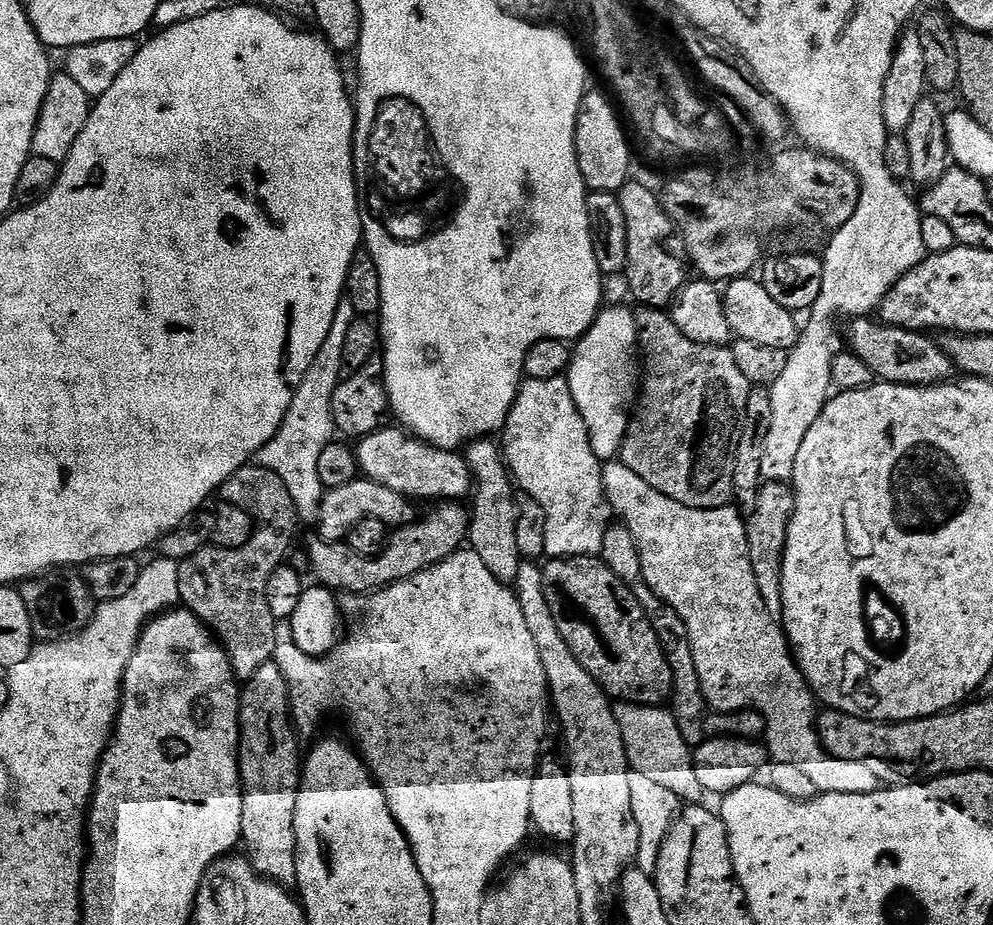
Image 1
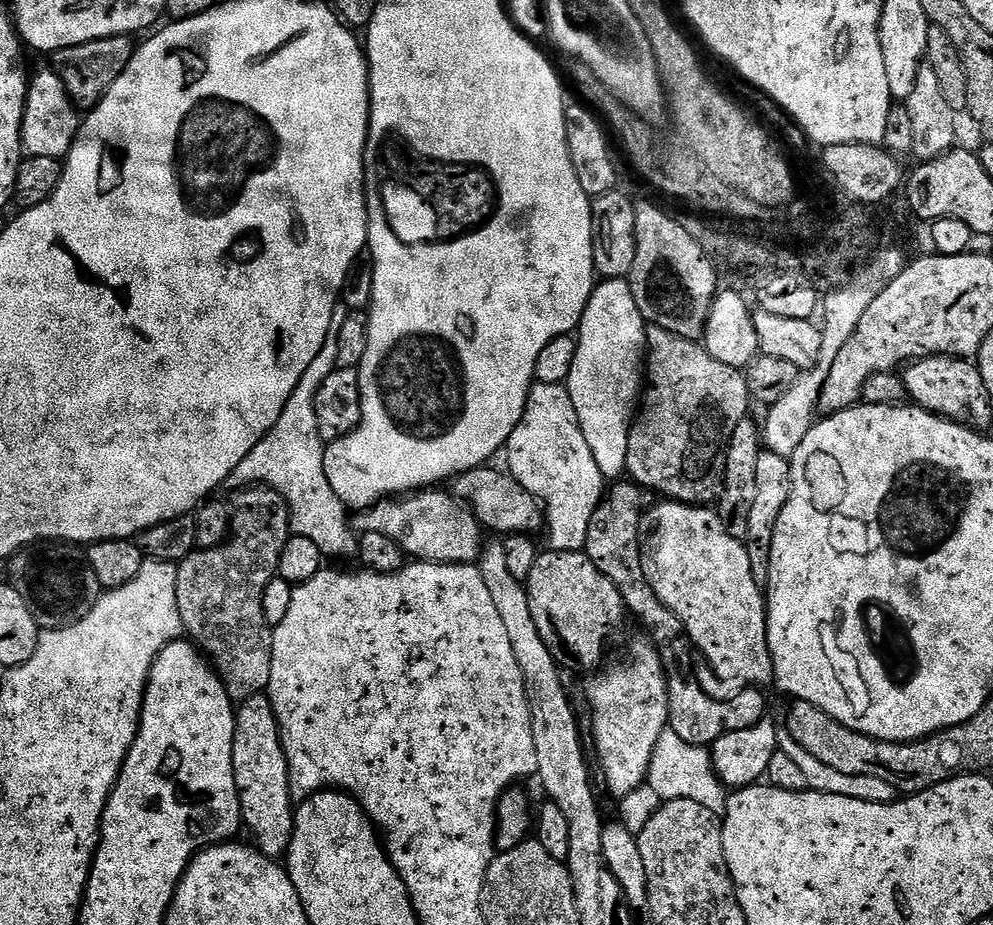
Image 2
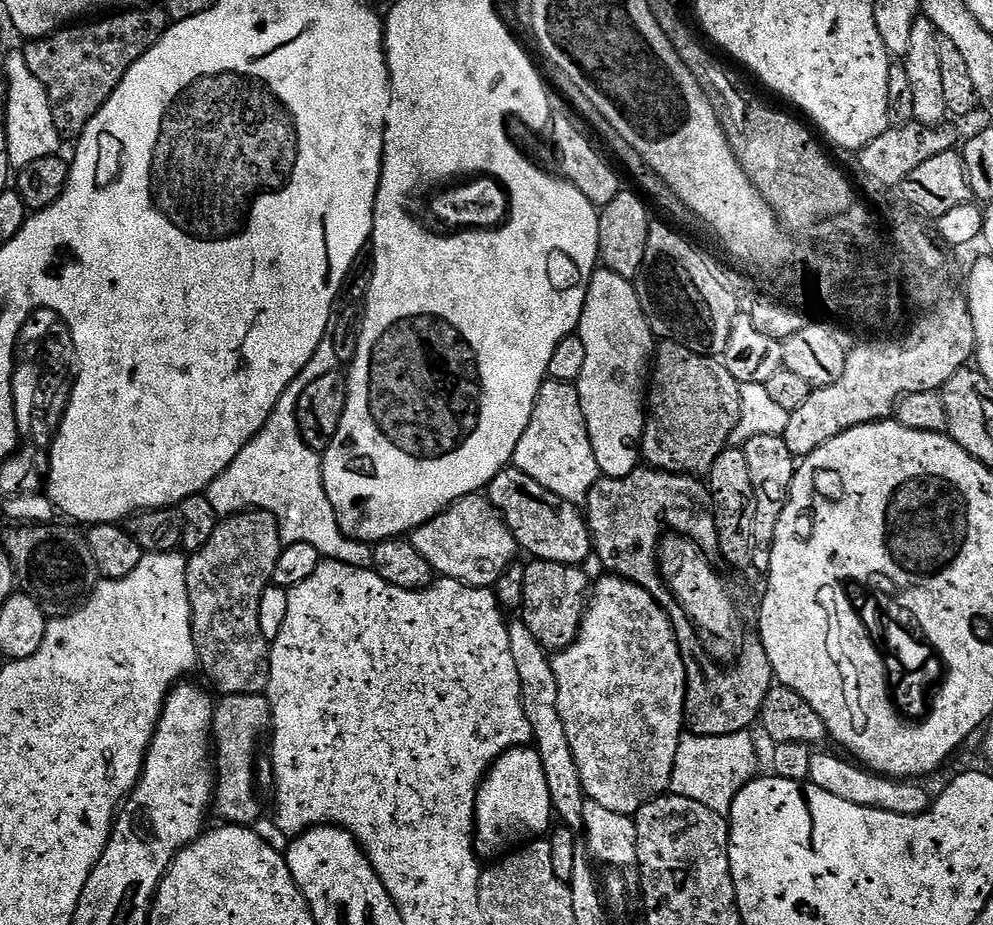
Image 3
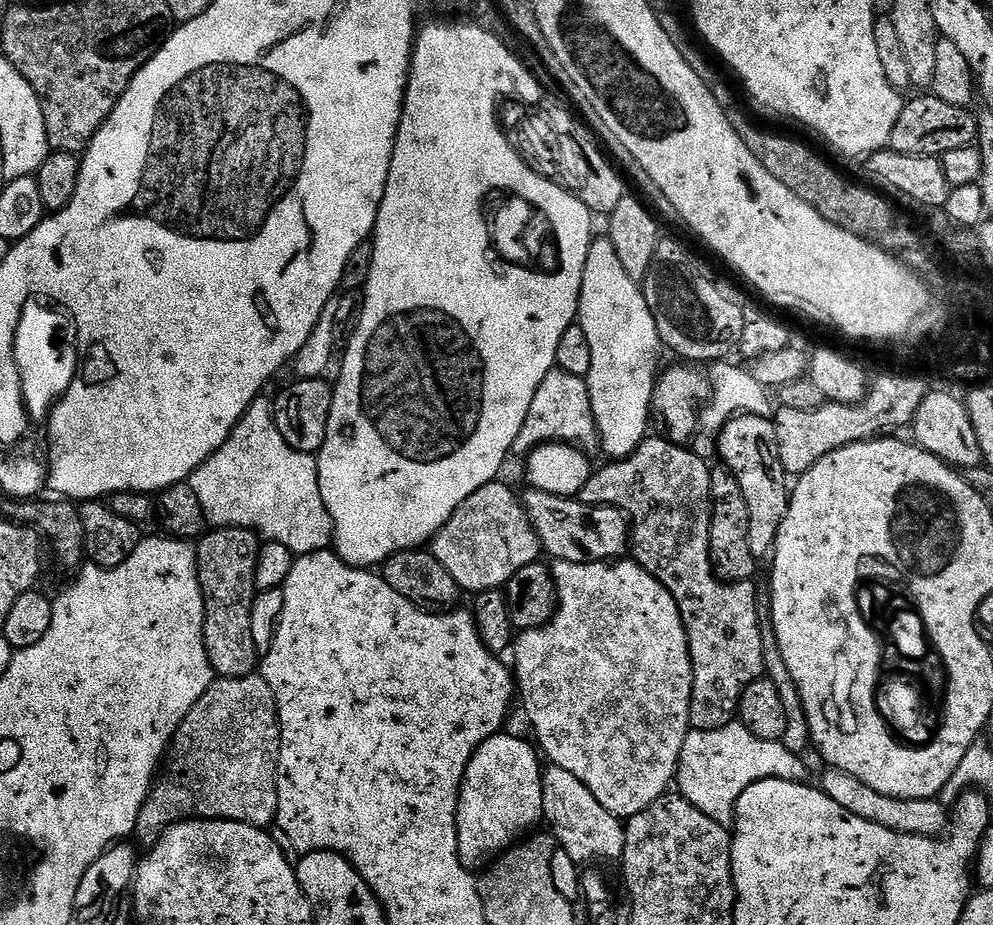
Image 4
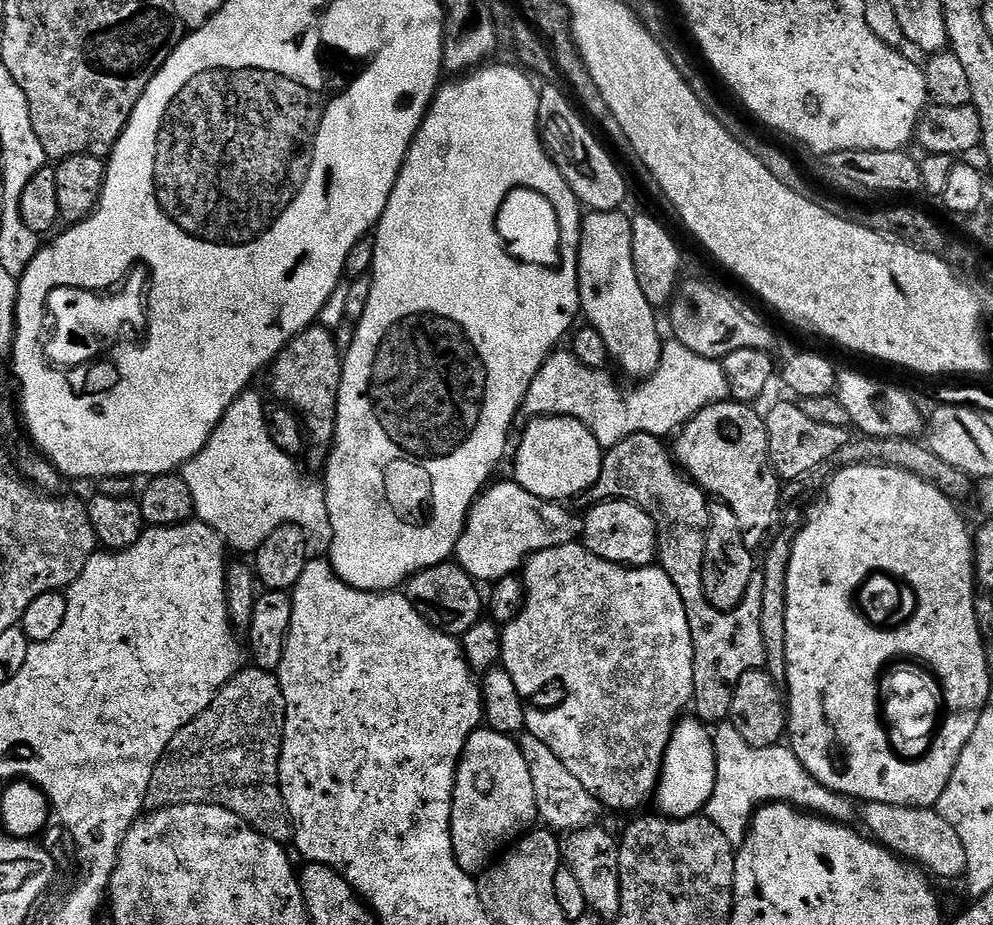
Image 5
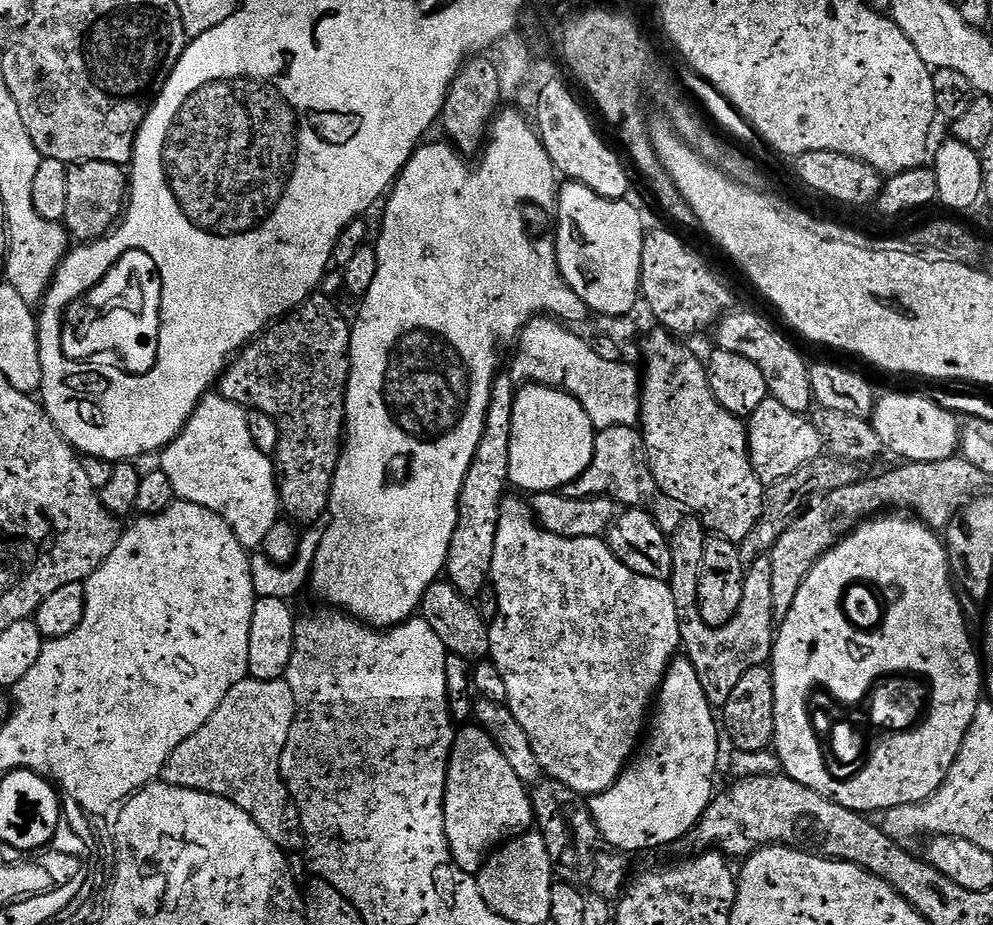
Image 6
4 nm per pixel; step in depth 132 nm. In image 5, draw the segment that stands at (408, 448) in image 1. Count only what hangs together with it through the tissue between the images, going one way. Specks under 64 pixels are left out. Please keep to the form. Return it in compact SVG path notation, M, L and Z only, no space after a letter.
M601 500L591 505L593 508L584 516L584 537L582 543L590 554L611 564L623 564L625 568L651 568L657 563L656 527L650 514L629 500Z

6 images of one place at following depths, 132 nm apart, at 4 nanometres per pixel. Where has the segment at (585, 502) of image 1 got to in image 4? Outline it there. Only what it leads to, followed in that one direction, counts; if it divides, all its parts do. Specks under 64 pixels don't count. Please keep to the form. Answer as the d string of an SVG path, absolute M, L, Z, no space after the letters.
M553 370L542 378L542 386L538 386L538 394L534 394L534 402L530 402L526 422L522 422L518 438L514 438L512 451L517 457L524 458L543 444L570 444L588 454L602 448L600 432L596 428L596 411L592 409L585 377Z

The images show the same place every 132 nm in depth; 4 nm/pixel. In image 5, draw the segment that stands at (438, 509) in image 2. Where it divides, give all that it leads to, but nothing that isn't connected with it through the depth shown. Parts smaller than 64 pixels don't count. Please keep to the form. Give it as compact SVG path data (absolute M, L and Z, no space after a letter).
M515 482L496 483L489 483L472 503L454 553L455 563L477 582L495 582L519 573L532 553L560 548L574 540L572 516L563 503L538 498Z

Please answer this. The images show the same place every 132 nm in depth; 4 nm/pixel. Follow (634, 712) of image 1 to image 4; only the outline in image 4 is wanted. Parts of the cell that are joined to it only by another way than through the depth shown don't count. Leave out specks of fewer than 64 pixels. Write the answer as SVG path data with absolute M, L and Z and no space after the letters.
M733 722L718 730L689 731L686 742L682 746L680 764L676 767L675 783L678 785L679 795L691 802L698 810L702 810L706 818L714 818L714 822L718 822L726 829L731 829L736 819L736 803L738 798L742 798L742 790L746 790L746 786L754 786L754 782L763 780L803 781L805 779L804 762L801 757L786 750L783 742L763 740L750 734L750 730L746 730L744 724Z

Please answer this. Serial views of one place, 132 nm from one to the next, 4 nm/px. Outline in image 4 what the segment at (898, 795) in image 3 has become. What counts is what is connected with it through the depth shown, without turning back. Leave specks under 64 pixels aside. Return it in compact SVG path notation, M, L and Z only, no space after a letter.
M828 768L825 773L822 791L830 798L834 798L834 802L838 802L838 806L842 806L842 810L850 810L850 814L858 814L858 818L866 818L866 822L886 826L886 830L898 830L902 834L935 837L939 837L949 827L949 809L939 799L903 800L902 798L890 798L878 794L878 790L870 790L870 786L858 782L858 778L854 778L854 774L846 774L837 768Z

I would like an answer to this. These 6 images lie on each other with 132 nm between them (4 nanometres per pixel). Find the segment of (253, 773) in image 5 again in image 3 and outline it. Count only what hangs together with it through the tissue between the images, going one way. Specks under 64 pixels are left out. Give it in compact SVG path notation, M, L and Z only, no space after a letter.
M267 695L259 696L225 696L215 705L212 713L212 738L214 741L214 812L221 816L221 821L227 822L232 826L252 826L255 820L260 816L260 800L256 797L258 793L258 781L256 779L255 767L258 763L258 755L256 756L256 743L260 740L260 735L265 735L266 729L272 723L272 705L268 702Z

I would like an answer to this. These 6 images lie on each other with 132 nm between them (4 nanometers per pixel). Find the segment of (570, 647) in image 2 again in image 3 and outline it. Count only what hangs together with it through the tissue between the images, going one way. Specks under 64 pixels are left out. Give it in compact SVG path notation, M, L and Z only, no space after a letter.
M533 559L524 564L522 602L518 612L526 630L530 630L530 634L534 634L534 638L538 638L538 642L549 653L561 652L576 641L590 595L590 579L584 570L575 564L549 560Z

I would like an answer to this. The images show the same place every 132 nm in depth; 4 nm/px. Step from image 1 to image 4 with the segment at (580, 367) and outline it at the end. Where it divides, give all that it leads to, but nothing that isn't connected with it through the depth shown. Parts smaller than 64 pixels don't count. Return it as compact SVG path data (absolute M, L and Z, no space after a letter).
M611 238L603 239L593 239L586 254L578 322L590 342L590 374L586 379L592 409L596 411L596 428L601 441L612 440L609 457L623 458L649 435L648 412L650 416L653 411L652 396L661 367L662 345L654 314L650 314L650 306L646 306L643 287L626 274L626 266L622 266L622 258L618 258Z

